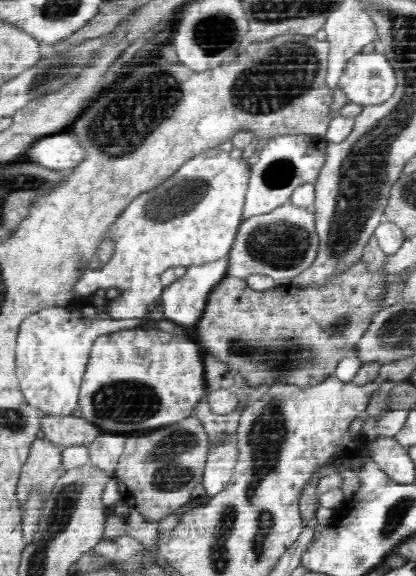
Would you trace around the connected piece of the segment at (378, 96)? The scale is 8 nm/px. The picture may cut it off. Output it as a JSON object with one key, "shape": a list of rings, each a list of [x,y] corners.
{"shape":[[[383,51],[353,55],[343,69],[339,87],[343,93],[362,106],[386,102],[395,91],[396,71]]]}

